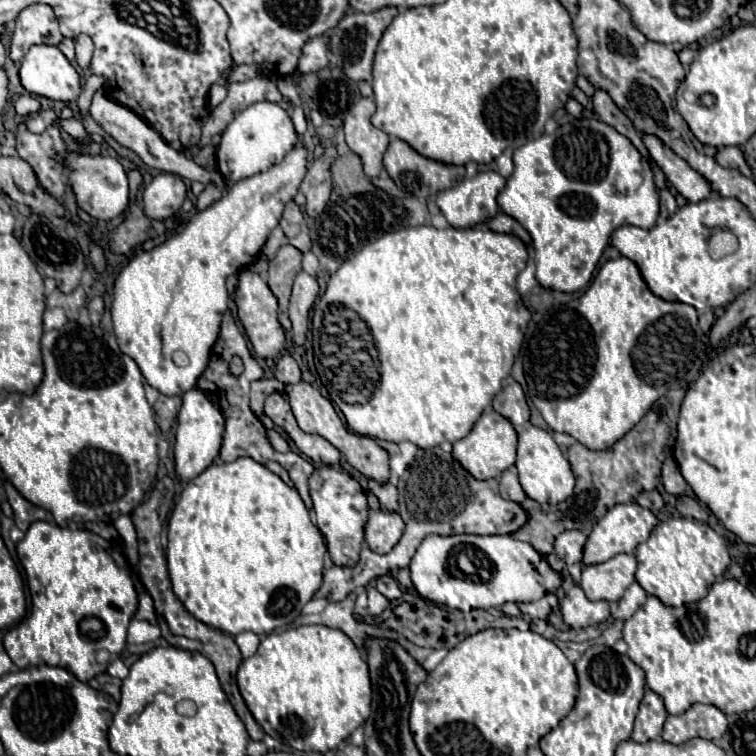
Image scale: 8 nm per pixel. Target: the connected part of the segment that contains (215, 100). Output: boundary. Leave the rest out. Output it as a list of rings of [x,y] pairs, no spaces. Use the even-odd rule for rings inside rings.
[[[213,84],[209,90],[209,106],[215,108],[221,100],[225,100],[225,96],[227,96],[227,88],[221,84]]]

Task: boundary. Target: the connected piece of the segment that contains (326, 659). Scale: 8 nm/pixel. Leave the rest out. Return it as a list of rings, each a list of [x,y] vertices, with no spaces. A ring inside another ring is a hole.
[[[299,626],[265,636],[259,644],[259,650],[241,662],[237,684],[247,708],[265,734],[283,740],[299,752],[337,750],[343,740],[369,718],[371,712],[373,688],[368,664],[353,640],[337,628]]]

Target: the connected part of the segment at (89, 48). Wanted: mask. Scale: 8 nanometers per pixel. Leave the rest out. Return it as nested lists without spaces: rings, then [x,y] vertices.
[[[79,34],[75,38],[75,52],[77,52],[77,62],[79,66],[85,70],[91,64],[91,56],[93,56],[93,40],[87,34]]]

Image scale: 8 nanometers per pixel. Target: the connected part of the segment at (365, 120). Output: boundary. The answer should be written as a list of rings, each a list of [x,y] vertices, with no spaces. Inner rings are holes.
[[[361,98],[345,116],[345,140],[353,152],[363,160],[365,174],[377,178],[383,172],[383,154],[389,146],[389,136],[371,124],[375,112],[375,102],[371,98]]]

